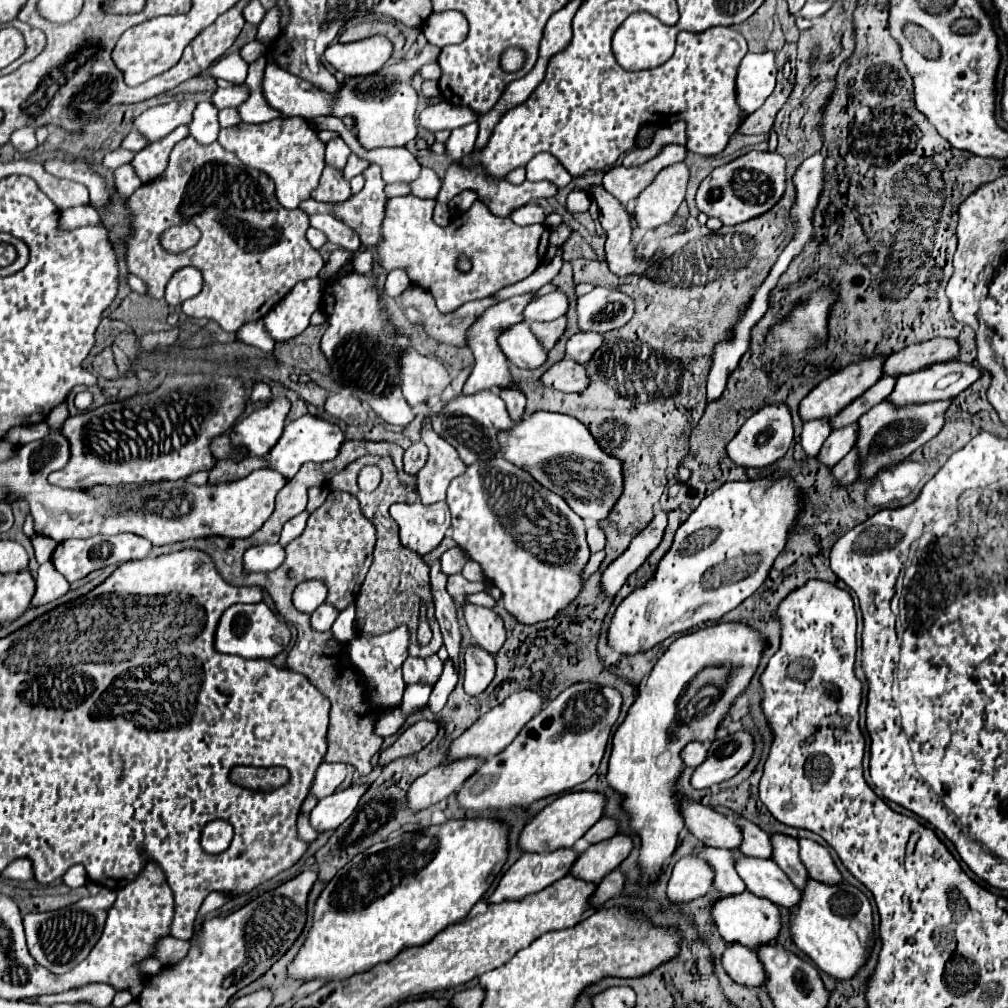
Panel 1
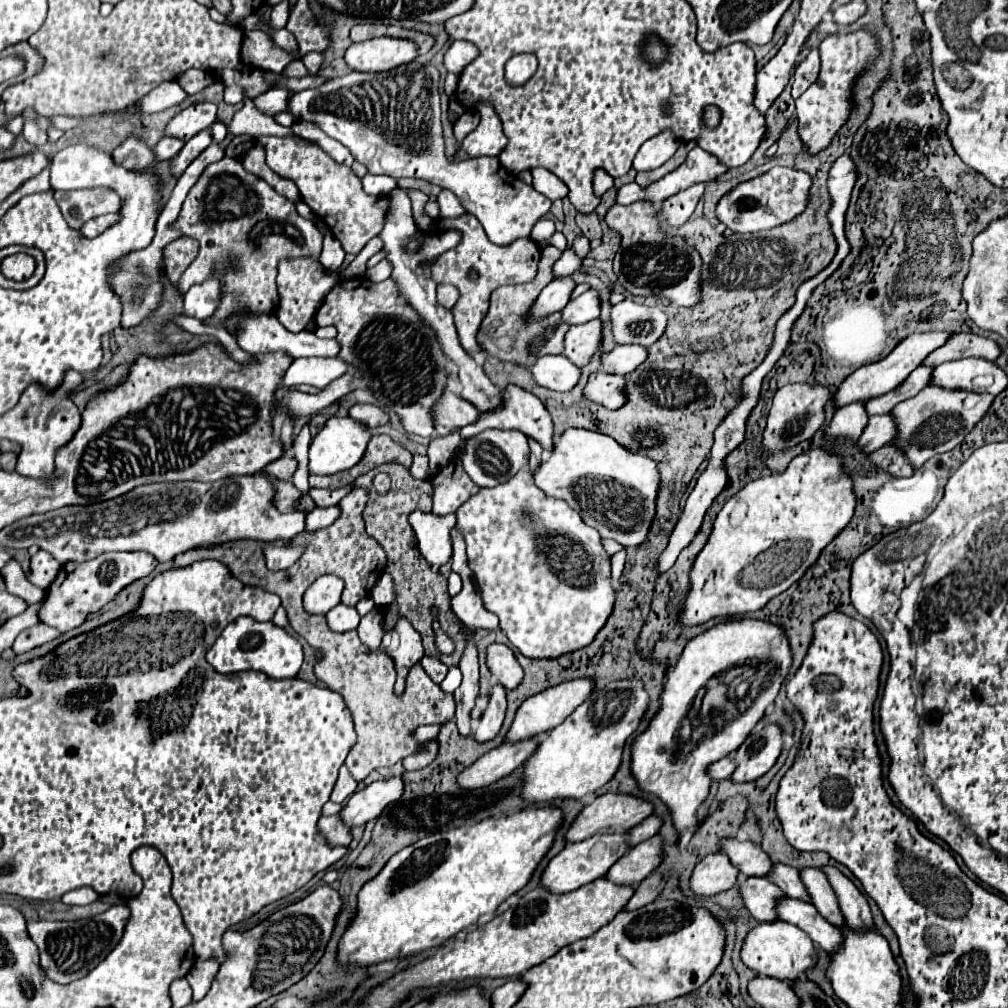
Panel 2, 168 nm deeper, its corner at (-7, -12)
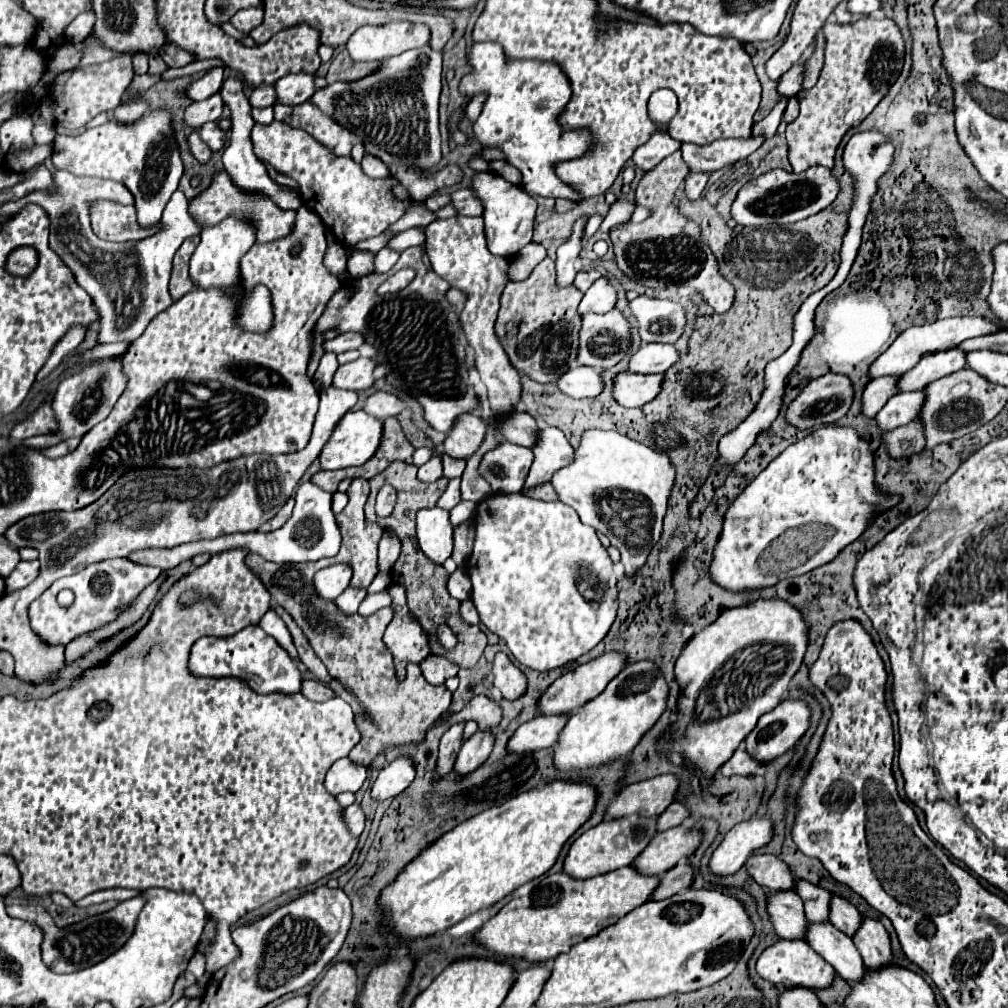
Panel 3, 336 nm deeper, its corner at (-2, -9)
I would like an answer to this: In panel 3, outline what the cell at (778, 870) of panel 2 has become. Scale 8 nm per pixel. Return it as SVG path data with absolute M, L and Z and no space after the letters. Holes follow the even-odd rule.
M796 879L794 891L804 901L804 913L806 913L808 921L828 921L828 897L830 897L830 893L826 889L820 889L818 885L804 881L804 879Z

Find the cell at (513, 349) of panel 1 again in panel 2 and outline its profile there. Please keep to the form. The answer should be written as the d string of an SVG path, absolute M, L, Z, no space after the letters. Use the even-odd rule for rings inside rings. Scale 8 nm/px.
M541 356L531 372L537 384L555 392L571 392L581 378L581 368L567 356Z

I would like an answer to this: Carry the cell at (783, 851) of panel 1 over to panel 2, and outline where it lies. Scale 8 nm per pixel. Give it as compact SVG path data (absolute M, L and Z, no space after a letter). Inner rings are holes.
M805 868L805 870L801 870L801 880L805 882L805 886L813 898L813 906L819 910L819 914L825 920L829 920L833 926L843 928L845 918L841 916L837 896L835 896L829 880L825 878L825 872L819 868Z

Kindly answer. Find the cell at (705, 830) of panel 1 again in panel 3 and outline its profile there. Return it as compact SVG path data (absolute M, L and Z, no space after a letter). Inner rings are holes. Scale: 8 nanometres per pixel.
M750 855L746 859L748 875L766 889L792 889L792 873L776 855Z

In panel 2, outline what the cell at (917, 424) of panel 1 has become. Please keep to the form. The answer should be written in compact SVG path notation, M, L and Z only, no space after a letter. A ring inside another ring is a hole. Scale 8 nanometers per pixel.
M927 386L917 396L903 400L893 408L893 416L899 428L899 434L893 442L905 452L913 468L923 466L931 456L949 452L961 444L961 440L975 428L975 424L985 418L993 404L995 396L941 388L941 386Z

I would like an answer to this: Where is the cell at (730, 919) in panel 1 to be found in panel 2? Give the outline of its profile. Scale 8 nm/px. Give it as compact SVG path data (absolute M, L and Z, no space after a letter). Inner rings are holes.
M777 920L773 924L759 924L753 928L745 940L741 958L747 968L755 970L759 976L769 976L777 980L795 982L805 976L807 970L815 968L817 964L817 950L809 936L805 936L803 930L799 930L793 924L787 924L783 920Z

